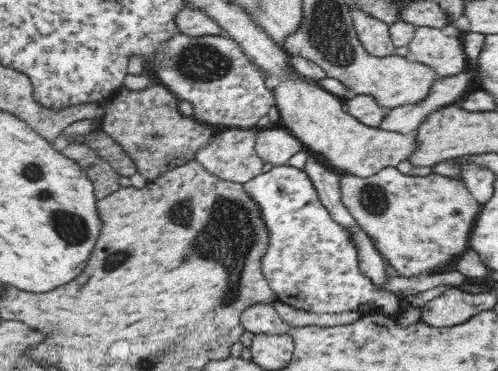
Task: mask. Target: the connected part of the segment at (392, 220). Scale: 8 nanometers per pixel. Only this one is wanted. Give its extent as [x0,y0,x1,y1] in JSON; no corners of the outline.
[340,167,482,277]

